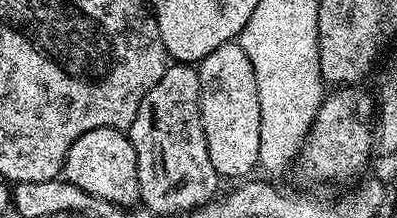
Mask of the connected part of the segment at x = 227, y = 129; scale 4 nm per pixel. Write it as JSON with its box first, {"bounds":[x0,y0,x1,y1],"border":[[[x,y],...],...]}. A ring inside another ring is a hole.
{"bounds":[197,42,260,177],"border":[[[238,42],[216,46],[216,50],[205,56],[197,69],[200,78],[200,114],[204,122],[204,138],[208,142],[208,157],[219,177],[249,177],[253,173],[250,171],[259,167],[260,154],[260,90],[256,86],[256,70],[252,70],[252,62],[248,62],[248,54],[244,54]]]}

